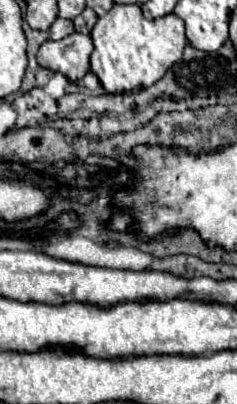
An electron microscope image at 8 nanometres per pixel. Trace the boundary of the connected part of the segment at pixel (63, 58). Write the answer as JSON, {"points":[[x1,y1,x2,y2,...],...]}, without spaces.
{"points":[[73,32,59,42,47,40,37,52,37,62,43,68,61,72,69,82,77,82,89,72,91,52,93,52,91,36]]}

